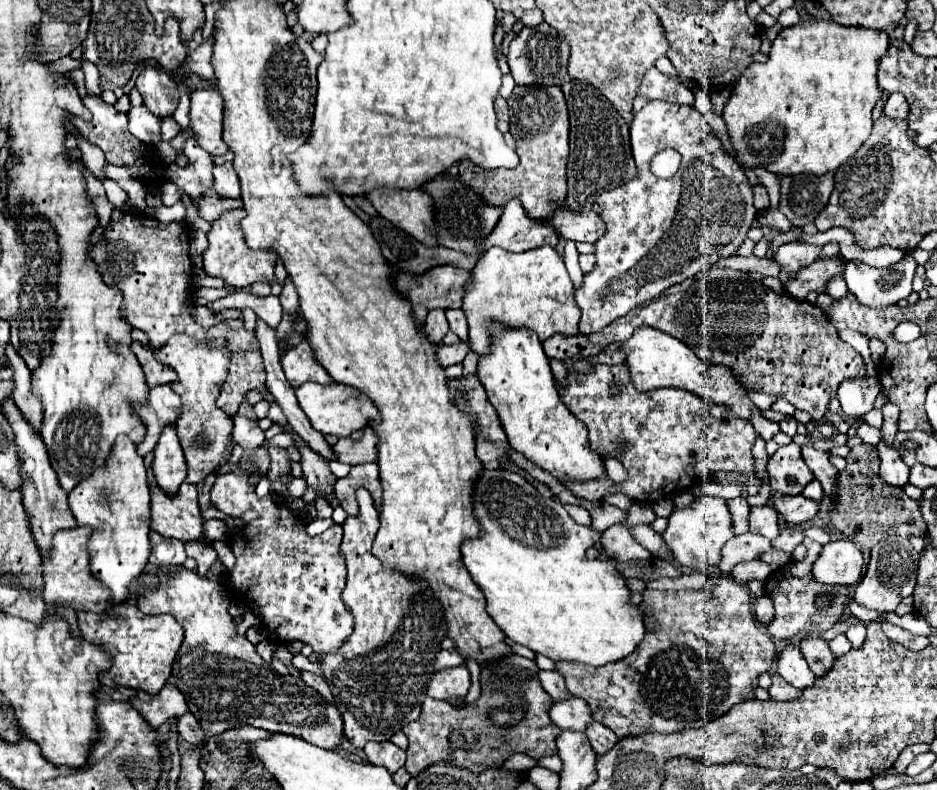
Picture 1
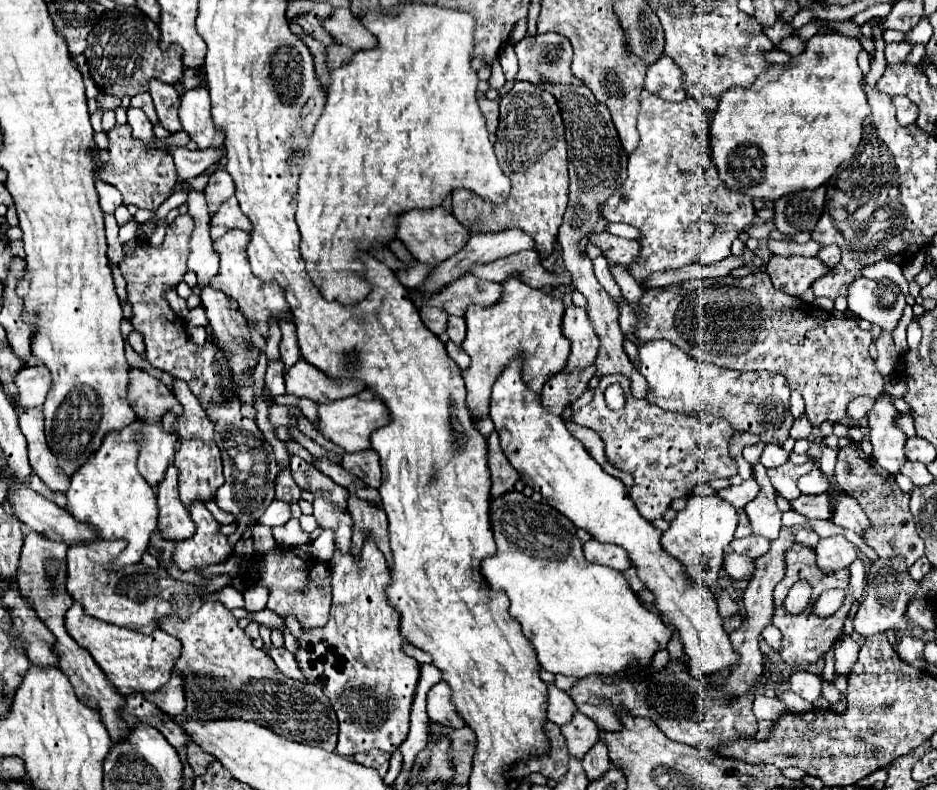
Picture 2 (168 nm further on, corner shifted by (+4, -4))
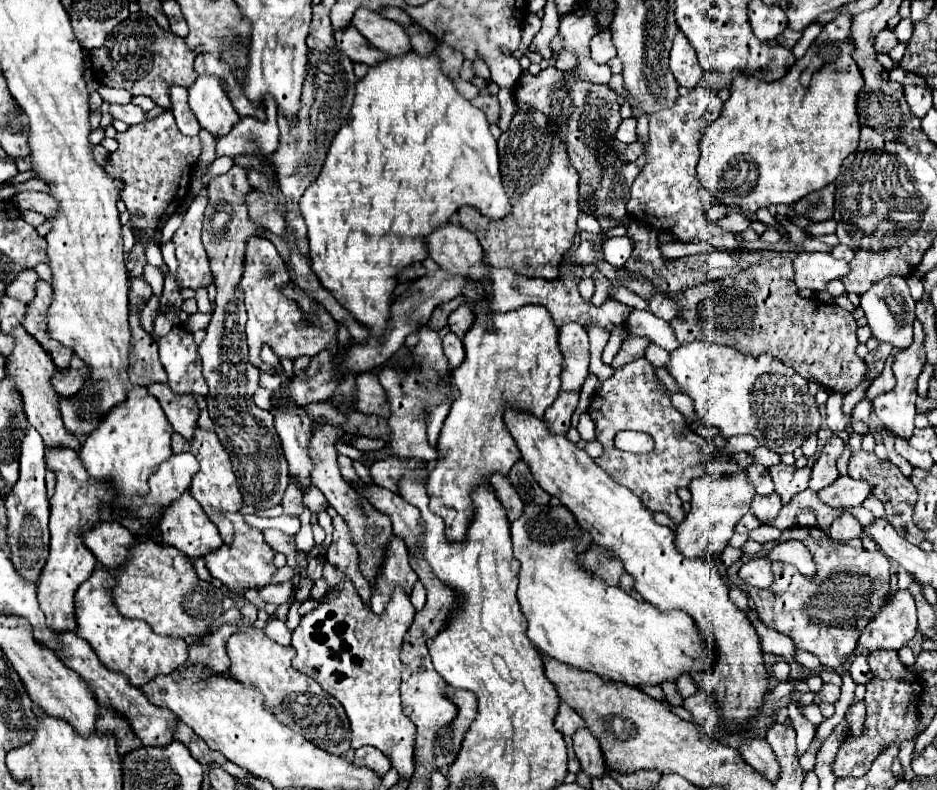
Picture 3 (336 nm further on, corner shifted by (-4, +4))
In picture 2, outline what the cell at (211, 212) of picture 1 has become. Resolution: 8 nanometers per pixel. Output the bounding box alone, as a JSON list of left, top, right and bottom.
[210,198,252,232]

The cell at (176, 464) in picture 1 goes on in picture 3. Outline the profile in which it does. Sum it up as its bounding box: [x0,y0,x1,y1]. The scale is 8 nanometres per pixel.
[158,492,224,558]

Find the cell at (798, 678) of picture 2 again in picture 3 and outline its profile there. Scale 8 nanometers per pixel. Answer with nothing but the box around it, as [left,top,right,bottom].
[820,684,840,704]

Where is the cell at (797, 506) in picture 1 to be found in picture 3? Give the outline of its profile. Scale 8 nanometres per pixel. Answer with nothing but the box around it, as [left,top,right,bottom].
[818,476,872,508]

